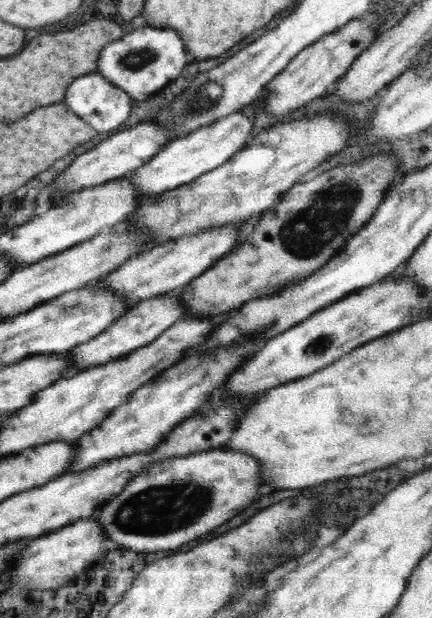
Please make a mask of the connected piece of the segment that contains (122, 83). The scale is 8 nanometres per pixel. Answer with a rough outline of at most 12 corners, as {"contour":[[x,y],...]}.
{"contour":[[145,26],[105,45],[97,71],[144,101],[191,58],[178,33]]}

